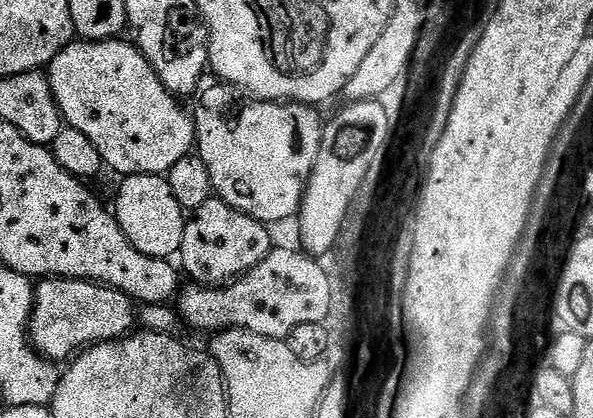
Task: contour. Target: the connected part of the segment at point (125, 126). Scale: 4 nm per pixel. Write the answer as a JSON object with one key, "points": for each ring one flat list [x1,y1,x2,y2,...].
{"points":[[73,40,65,50,58,52,52,65,47,67,46,73,65,123,78,128,78,132,86,132,86,137,93,142,94,148,98,148,109,171,117,170,120,176,164,176,170,168,174,168,174,164,178,164,178,160,193,153,196,145,196,124,191,113,185,107,184,110,180,107,181,99,164,87,144,53,131,41,124,41]]}

